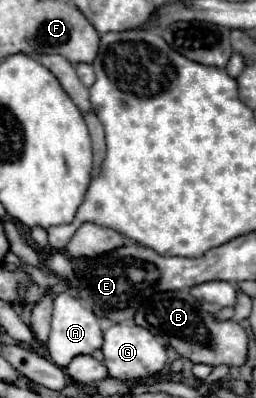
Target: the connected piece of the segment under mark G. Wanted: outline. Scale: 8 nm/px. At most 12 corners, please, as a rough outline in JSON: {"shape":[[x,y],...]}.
{"shape":[[136,324],[104,332],[104,364],[116,380],[166,368],[166,344]]}

